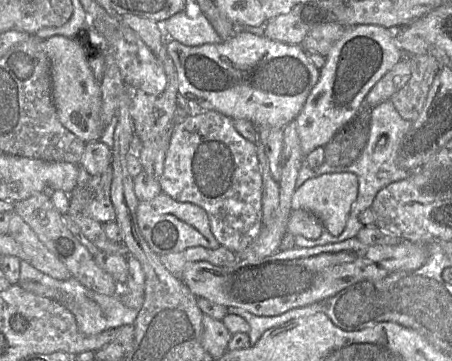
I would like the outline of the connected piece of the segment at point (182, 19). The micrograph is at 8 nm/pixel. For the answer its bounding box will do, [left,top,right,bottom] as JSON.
[158,11,224,46]

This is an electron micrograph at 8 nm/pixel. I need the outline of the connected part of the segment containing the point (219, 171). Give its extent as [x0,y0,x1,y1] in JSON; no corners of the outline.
[158,110,262,254]

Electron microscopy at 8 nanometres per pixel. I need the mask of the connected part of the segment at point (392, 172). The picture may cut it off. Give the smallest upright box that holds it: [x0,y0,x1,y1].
[279,101,414,251]

